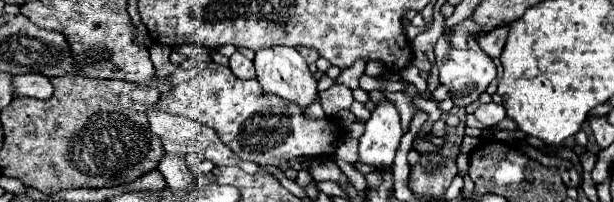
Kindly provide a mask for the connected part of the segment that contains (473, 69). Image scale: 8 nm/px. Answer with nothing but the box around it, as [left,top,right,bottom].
[434,34,496,108]

